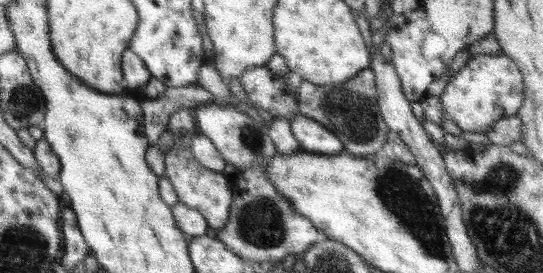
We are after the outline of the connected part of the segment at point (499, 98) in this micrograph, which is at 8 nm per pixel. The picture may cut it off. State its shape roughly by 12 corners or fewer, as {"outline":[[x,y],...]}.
{"outline":[[504,53],[476,55],[439,97],[462,131],[485,132],[524,103]]}

